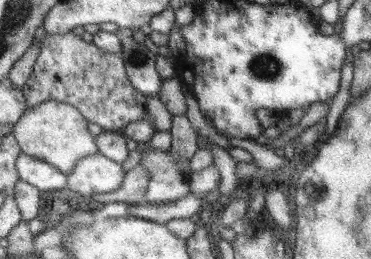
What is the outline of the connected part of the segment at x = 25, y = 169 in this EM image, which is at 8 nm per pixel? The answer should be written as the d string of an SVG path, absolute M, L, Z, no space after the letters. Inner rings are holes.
M23 151L16 166L20 179L27 181L40 191L52 191L67 186L67 175L49 163L25 155Z

